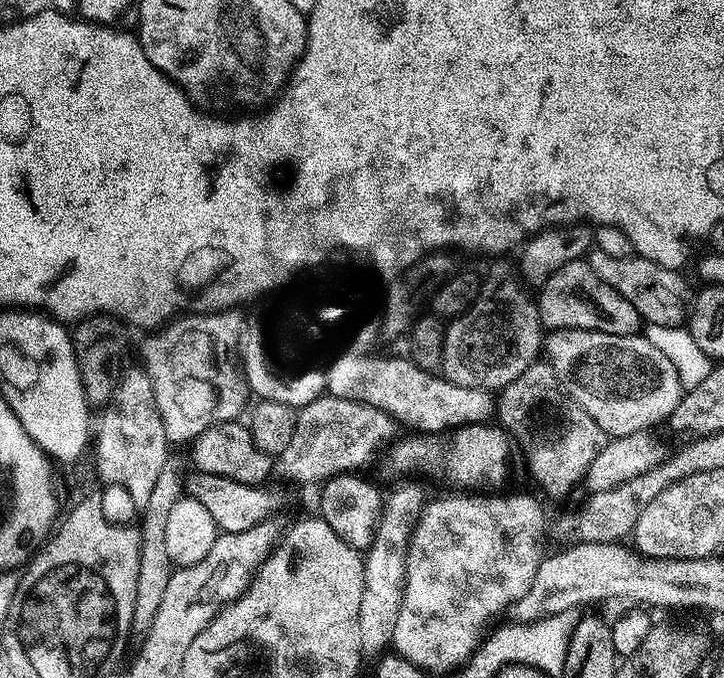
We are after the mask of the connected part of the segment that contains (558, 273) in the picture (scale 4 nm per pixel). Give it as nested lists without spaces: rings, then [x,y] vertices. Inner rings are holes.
[[[584,258],[566,262],[562,270],[554,270],[554,274],[550,274],[550,278],[538,290],[534,303],[540,312],[541,325],[548,330],[595,328],[597,332],[634,336],[642,328],[638,310],[634,310],[634,306],[630,306],[630,302],[626,302],[626,298],[622,298],[614,286],[606,286],[606,282],[594,274]]]

